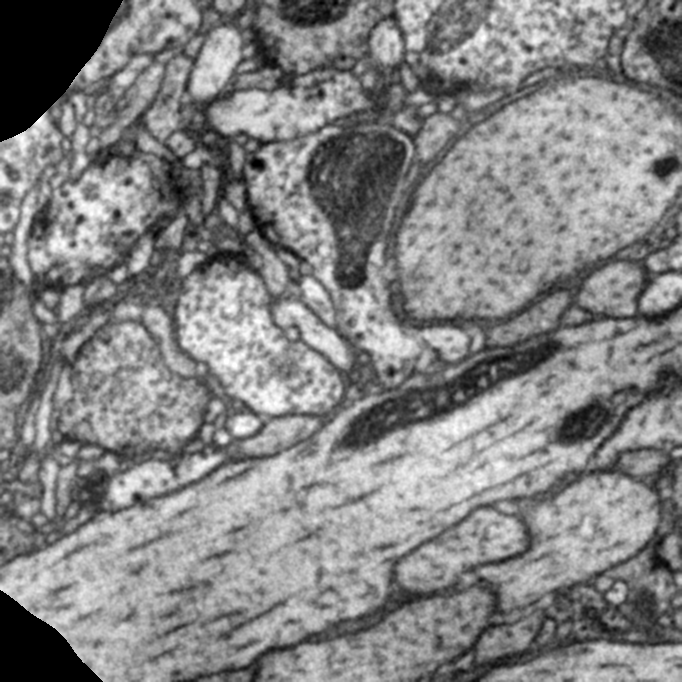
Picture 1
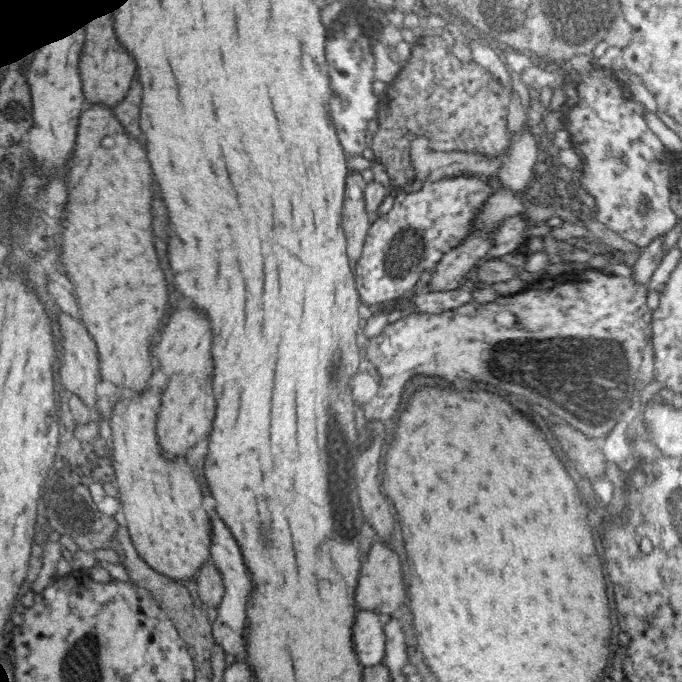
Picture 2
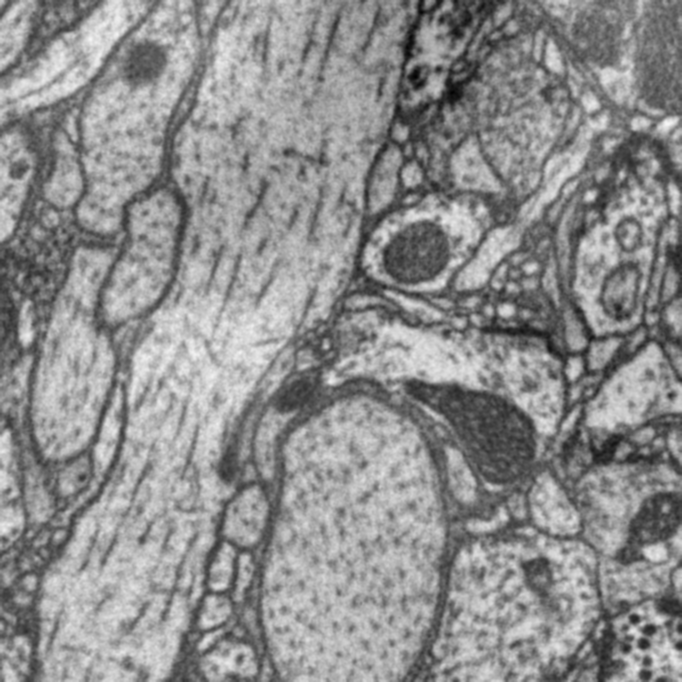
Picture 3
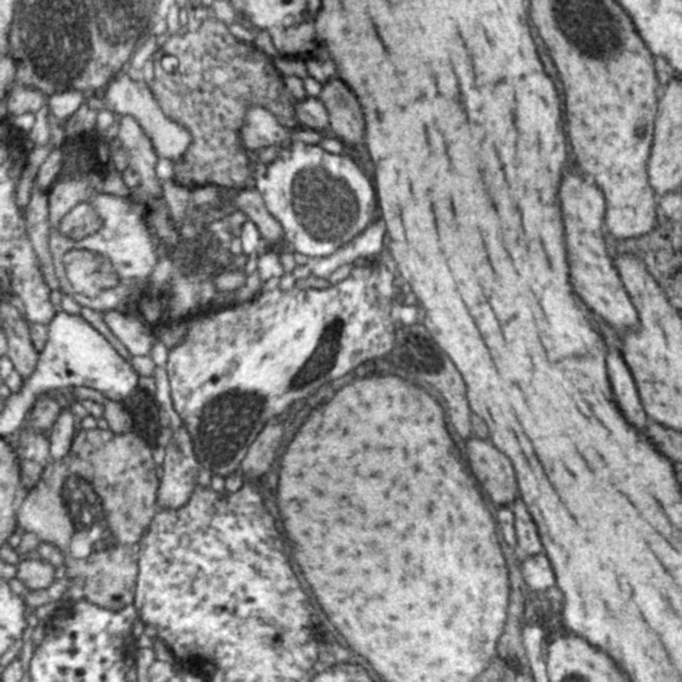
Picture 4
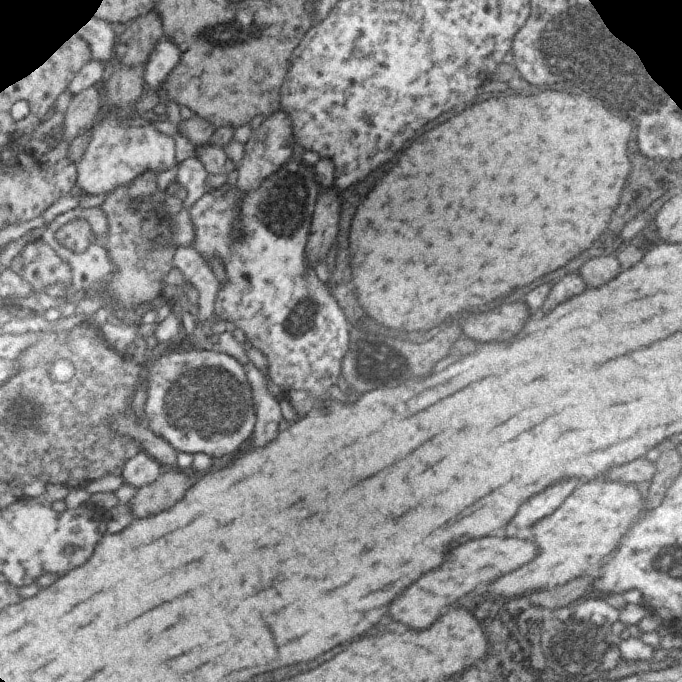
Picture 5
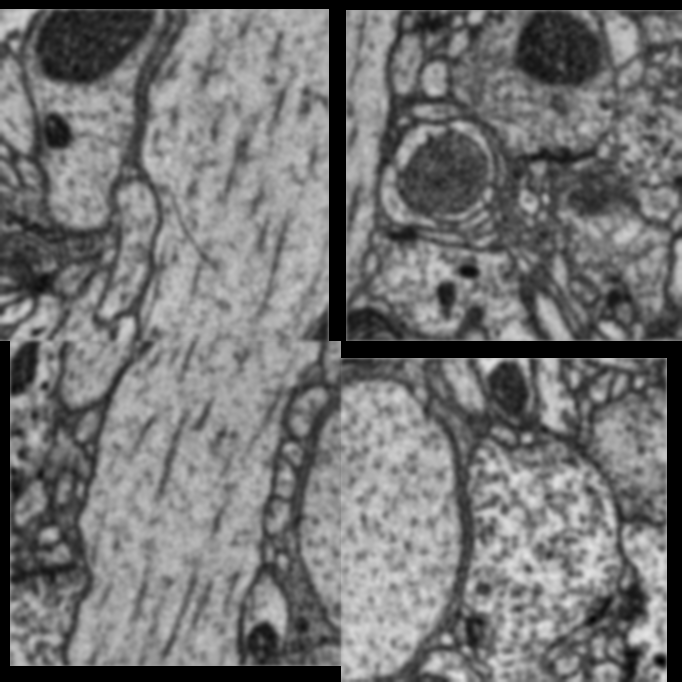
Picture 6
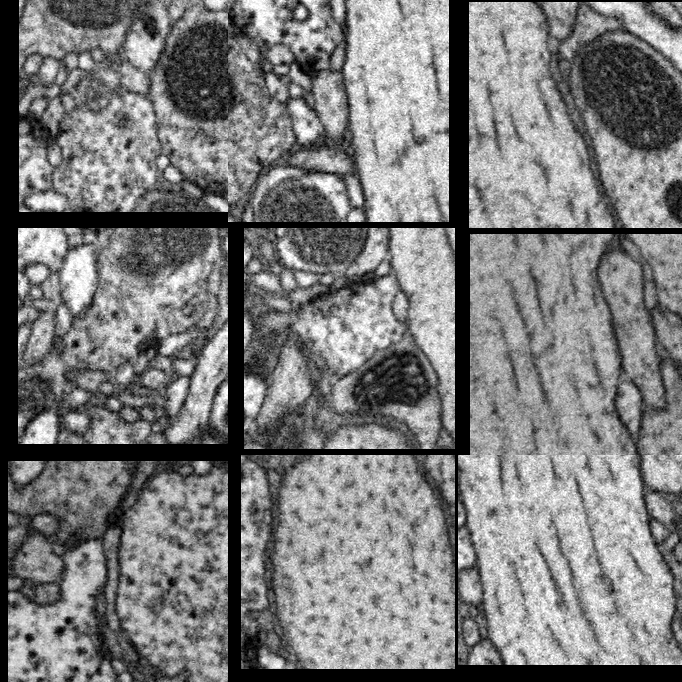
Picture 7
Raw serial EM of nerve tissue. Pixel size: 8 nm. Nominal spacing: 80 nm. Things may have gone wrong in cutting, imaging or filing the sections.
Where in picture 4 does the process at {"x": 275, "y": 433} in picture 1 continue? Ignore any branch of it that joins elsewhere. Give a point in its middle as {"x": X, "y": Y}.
{"x": 346, "y": 122}

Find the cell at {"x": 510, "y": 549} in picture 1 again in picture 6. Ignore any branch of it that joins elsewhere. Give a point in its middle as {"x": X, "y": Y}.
{"x": 136, "y": 204}

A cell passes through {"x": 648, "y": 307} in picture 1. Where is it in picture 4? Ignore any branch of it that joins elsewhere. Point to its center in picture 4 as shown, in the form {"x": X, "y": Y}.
{"x": 528, "y": 539}

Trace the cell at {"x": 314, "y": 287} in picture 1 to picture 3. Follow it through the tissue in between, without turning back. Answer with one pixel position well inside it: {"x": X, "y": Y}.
{"x": 428, "y": 314}

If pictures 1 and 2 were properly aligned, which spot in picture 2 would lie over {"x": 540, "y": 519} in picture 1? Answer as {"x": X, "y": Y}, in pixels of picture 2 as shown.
{"x": 189, "y": 459}

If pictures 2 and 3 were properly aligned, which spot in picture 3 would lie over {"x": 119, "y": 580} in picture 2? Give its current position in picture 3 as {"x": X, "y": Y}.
{"x": 0, "y": 428}

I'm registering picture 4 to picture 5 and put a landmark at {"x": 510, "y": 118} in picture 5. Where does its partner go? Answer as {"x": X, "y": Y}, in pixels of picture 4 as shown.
{"x": 363, "y": 625}

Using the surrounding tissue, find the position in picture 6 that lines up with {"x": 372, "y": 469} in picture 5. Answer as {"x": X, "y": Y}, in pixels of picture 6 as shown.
{"x": 268, "y": 271}

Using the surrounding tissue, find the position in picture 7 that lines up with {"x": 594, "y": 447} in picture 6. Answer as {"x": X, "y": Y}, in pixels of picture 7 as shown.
{"x": 133, "y": 483}

